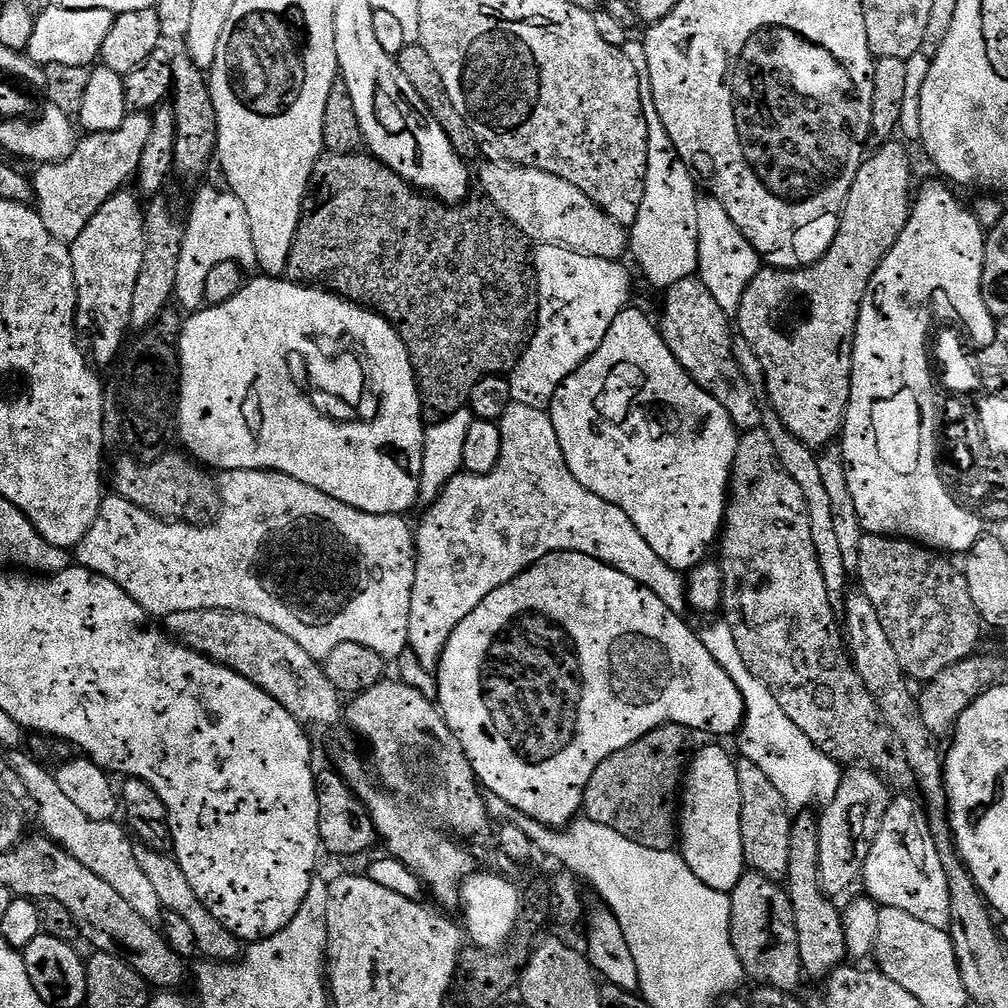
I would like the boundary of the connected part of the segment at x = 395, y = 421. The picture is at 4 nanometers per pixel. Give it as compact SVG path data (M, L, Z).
M263 274L257 275L257 280L249 279L241 290L230 302L225 304L213 304L193 311L189 320L183 321L180 330L180 415L178 417L178 440L184 443L183 451L191 459L199 462L205 469L213 470L217 473L229 472L230 470L254 470L255 472L281 472L298 482L306 482L306 486L314 486L314 490L322 490L330 498L342 502L346 506L354 506L354 510L362 510L366 514L390 514L400 516L408 514L412 507L417 507L420 499L420 479L422 478L422 458L424 457L424 434L426 431L426 421L424 411L420 409L420 402L416 398L415 390L411 389L410 374L406 371L405 359L402 358L402 350L392 336L392 328L384 324L384 320L376 320L376 316L368 316L368 312L356 312L356 308L348 308L348 304L340 304L340 300L332 300L336 293L331 296L320 296L312 286L305 286L299 282L293 282L288 278L273 278Z

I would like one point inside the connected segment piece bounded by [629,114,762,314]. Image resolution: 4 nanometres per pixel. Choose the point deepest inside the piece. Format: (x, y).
(674, 234)

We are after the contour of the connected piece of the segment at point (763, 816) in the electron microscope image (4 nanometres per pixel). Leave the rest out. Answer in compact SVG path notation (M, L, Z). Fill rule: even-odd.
M743 758L736 760L738 786L742 798L742 850L744 863L751 871L761 872L766 878L777 882L788 879L790 866L790 838L792 837L793 813L790 811L782 794L778 794L774 782L754 762Z

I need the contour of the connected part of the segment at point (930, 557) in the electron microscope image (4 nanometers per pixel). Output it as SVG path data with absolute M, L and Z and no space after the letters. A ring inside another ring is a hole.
M871 534L862 537L854 552L854 568L860 571L859 587L866 598L874 602L874 610L878 610L878 618L882 618L882 626L898 654L898 662L902 662L902 670L909 678L919 682L938 678L942 670L962 662L979 649L976 647L980 644L982 629L980 615L974 606L974 598L970 598L970 586L963 571L959 567L956 569L947 555L911 540Z

